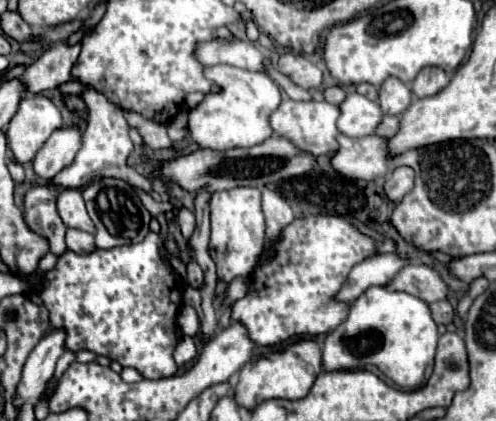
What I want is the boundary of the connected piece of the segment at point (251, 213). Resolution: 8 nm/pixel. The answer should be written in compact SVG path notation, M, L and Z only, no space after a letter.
M233 188L211 194L211 256L217 264L217 278L229 284L237 276L249 276L259 264L265 244L265 214L257 188Z

